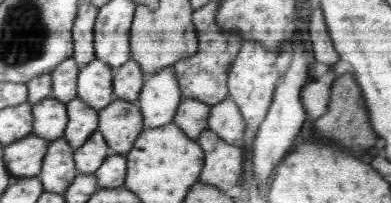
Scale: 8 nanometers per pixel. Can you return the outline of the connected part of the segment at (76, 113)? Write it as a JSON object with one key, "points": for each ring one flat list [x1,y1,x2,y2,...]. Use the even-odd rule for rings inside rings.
{"points":[[76,97,68,103,69,122,65,130,64,140,76,150,79,149,100,125,100,112,89,107,82,99]]}

